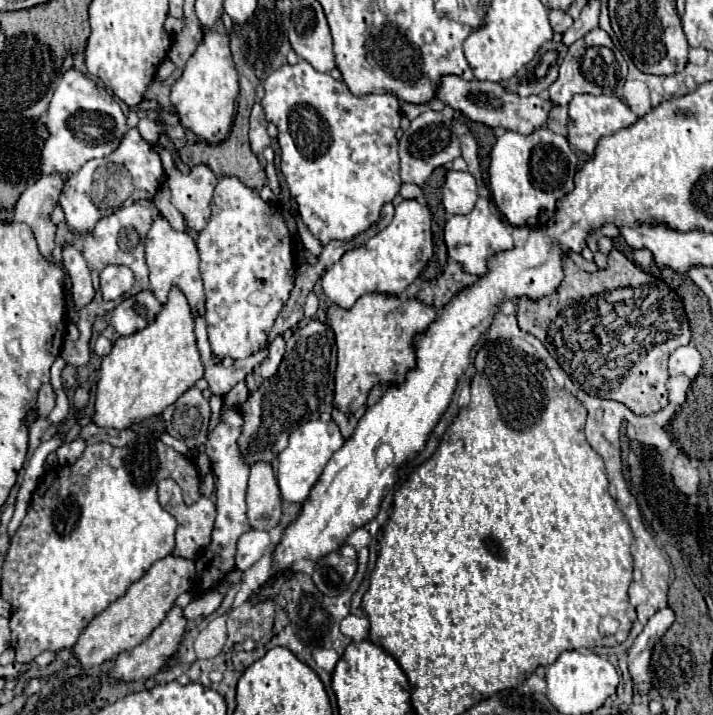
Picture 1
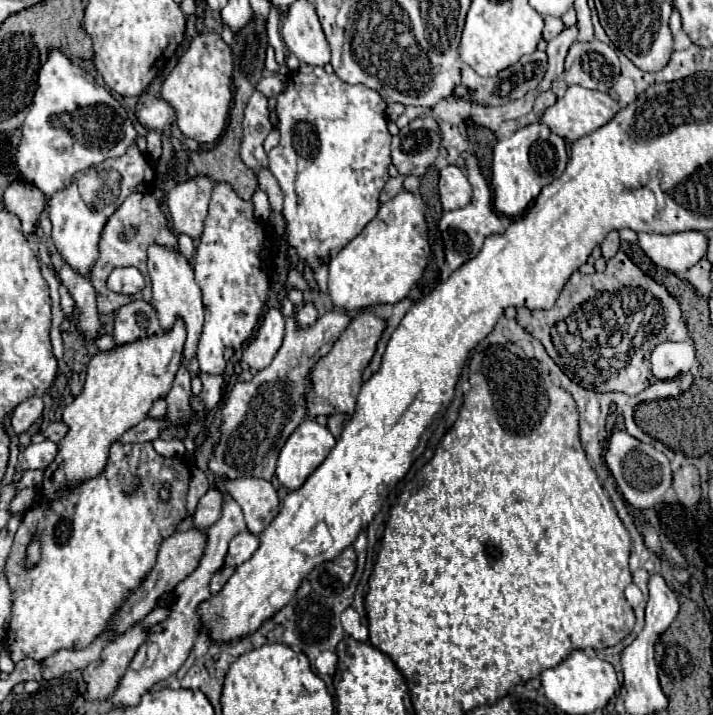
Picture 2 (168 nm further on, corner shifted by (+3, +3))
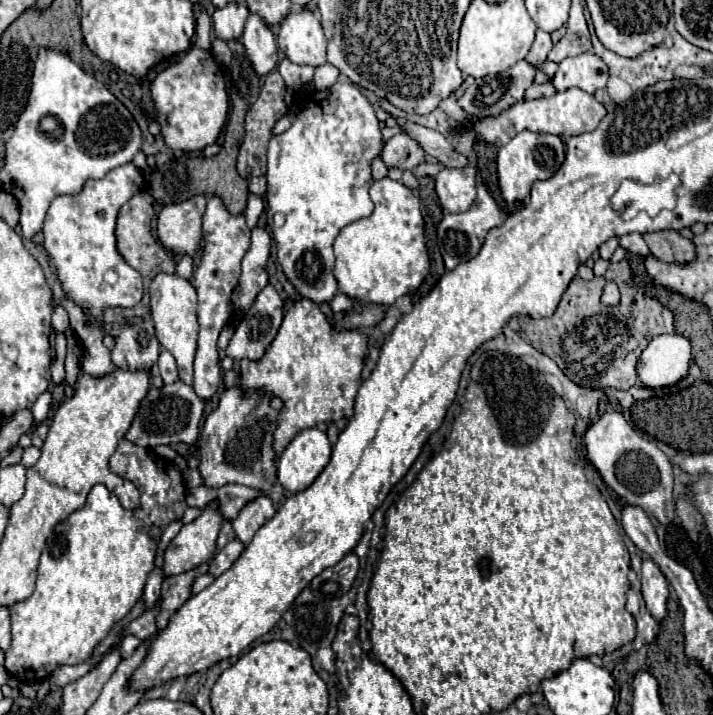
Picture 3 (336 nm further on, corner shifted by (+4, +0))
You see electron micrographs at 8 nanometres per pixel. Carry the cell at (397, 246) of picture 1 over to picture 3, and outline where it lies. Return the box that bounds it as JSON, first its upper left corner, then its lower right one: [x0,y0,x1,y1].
[334,178,430,306]

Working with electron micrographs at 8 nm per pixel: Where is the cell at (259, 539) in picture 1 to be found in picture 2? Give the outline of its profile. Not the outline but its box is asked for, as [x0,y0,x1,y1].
[225,531,259,567]

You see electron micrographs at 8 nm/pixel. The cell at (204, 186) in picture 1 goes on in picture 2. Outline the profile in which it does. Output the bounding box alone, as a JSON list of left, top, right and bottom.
[167,177,215,239]

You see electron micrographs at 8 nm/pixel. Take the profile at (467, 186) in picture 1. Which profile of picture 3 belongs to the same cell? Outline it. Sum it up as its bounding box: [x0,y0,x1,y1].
[436,164,476,212]

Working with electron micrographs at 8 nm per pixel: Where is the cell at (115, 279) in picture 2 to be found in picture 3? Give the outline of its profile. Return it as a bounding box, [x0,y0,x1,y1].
[42,162,144,322]

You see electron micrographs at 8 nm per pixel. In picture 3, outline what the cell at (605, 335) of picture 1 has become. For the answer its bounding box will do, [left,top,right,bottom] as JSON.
[518,260,674,390]

